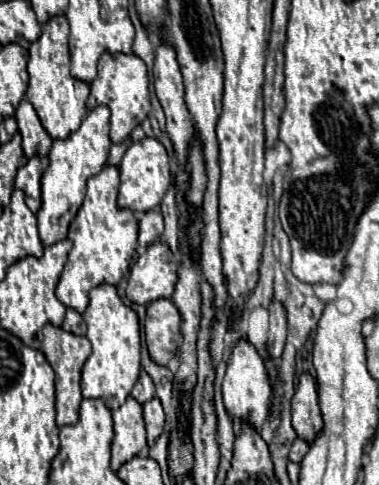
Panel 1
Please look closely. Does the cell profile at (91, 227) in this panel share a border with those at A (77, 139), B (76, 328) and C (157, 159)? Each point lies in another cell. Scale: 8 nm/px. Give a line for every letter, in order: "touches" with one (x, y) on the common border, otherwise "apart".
A: touches (84, 198)
B: touches (74, 310)
C: touches (117, 196)

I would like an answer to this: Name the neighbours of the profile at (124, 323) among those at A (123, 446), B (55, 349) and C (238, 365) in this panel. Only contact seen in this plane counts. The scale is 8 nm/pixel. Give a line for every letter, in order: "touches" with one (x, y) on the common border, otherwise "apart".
A: touches (121, 404)
B: touches (84, 365)
C: apart

